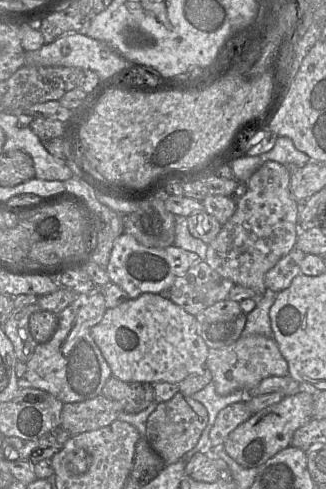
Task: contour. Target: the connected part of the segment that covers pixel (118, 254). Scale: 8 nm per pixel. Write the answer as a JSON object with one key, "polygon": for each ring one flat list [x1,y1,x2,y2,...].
{"polygon":[[121,234,114,242,106,271,111,283,124,290,129,299,143,293,167,293,174,281,201,260,198,254,173,245,165,248,146,247,133,236]]}

